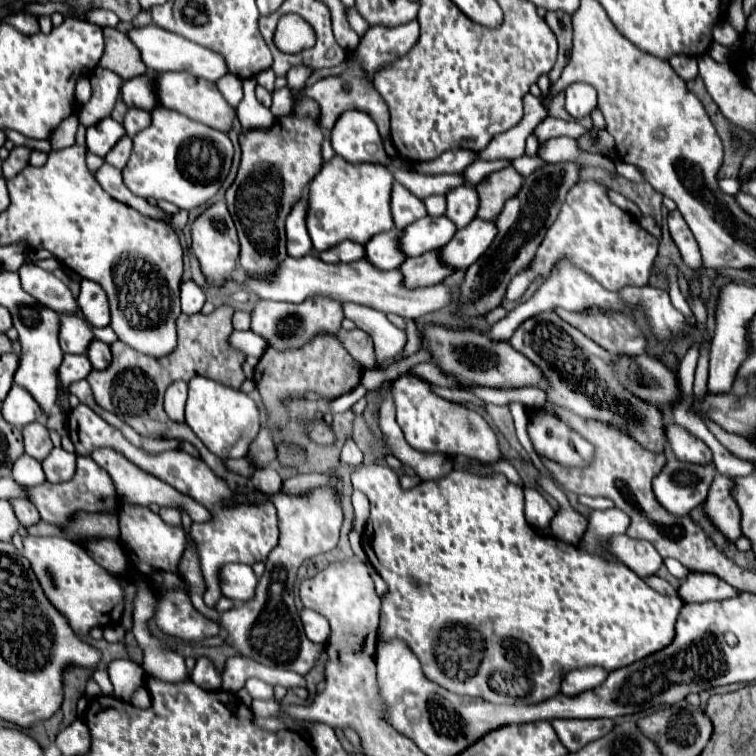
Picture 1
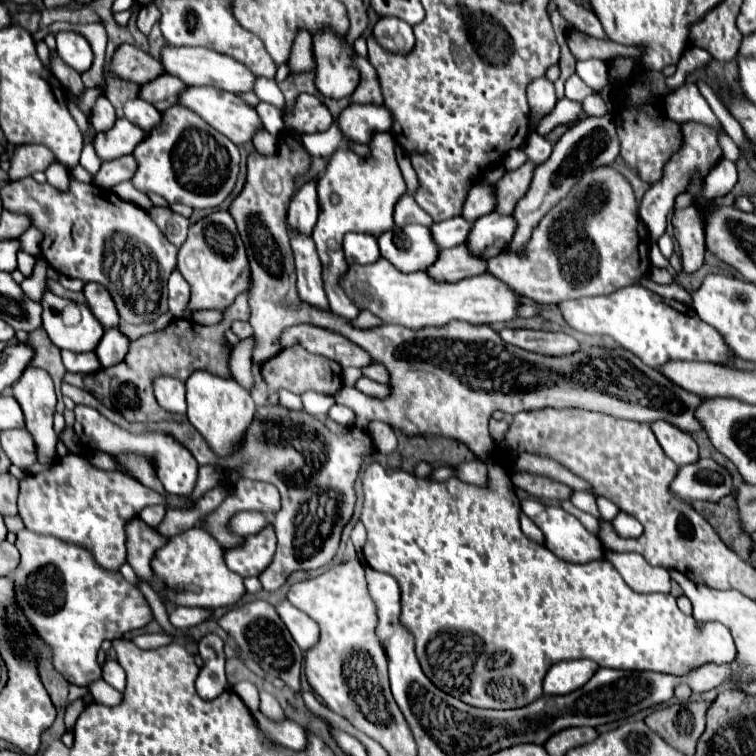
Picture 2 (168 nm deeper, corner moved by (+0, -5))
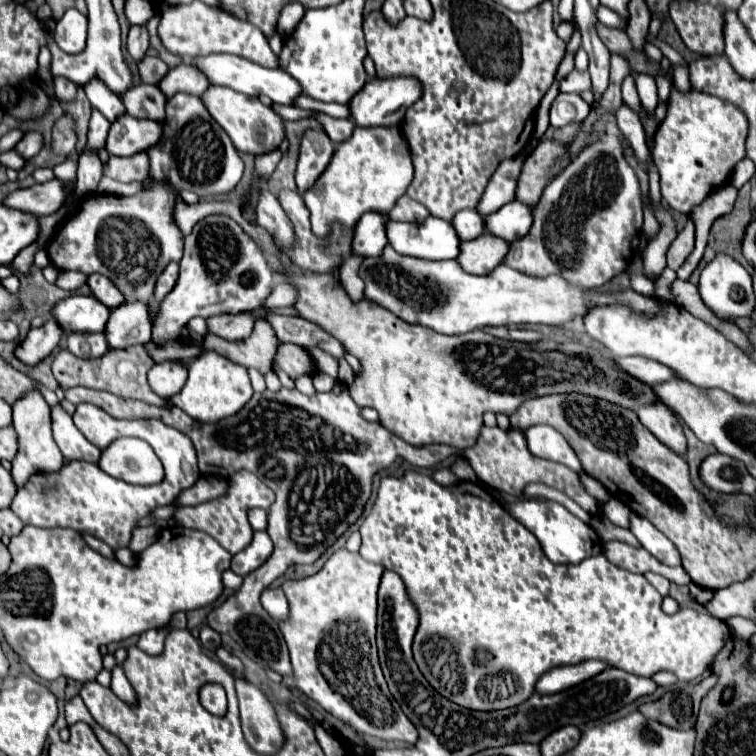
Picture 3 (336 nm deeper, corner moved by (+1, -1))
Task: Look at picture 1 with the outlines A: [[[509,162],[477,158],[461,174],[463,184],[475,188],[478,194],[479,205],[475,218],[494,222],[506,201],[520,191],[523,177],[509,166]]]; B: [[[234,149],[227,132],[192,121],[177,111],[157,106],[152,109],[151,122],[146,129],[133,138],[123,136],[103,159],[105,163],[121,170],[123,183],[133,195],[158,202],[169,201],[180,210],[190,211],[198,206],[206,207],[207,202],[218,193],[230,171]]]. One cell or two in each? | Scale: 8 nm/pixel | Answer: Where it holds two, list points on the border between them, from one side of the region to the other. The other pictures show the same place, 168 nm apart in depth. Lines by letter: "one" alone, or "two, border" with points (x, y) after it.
A: two, border (508, 166), (491, 171), (475, 187)
B: two, border (133, 138), (128, 160), (120, 169)

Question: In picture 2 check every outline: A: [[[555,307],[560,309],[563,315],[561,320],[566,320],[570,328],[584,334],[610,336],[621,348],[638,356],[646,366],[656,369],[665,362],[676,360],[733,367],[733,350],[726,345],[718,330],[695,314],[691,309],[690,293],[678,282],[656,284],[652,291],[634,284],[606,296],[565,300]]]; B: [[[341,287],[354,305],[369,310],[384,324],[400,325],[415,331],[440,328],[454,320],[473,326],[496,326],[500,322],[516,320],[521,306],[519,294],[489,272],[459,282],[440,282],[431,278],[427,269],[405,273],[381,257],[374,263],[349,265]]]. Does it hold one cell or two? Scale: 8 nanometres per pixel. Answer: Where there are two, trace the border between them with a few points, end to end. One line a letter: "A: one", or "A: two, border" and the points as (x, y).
A: two, border (651, 291), (671, 298), (690, 305)
B: one

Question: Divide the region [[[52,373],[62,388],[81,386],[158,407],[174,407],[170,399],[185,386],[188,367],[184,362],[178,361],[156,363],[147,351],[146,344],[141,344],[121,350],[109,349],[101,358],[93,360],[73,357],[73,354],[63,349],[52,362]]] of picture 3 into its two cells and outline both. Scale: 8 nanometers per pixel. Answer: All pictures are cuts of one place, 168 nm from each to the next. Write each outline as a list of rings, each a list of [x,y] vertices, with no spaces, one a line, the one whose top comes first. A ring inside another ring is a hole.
[[[146,344],[129,346],[121,350],[109,349],[101,358],[93,360],[73,357],[73,354],[63,349],[57,353],[54,362],[52,362],[52,373],[62,388],[81,386],[109,392],[124,399],[146,402],[158,407],[174,407],[171,401],[155,395],[155,392],[149,387],[148,372],[154,364],[156,362],[147,351]]]
[[[178,361],[156,363],[148,372],[148,383],[151,390],[155,392],[155,395],[168,401],[183,389],[187,378],[187,364]]]

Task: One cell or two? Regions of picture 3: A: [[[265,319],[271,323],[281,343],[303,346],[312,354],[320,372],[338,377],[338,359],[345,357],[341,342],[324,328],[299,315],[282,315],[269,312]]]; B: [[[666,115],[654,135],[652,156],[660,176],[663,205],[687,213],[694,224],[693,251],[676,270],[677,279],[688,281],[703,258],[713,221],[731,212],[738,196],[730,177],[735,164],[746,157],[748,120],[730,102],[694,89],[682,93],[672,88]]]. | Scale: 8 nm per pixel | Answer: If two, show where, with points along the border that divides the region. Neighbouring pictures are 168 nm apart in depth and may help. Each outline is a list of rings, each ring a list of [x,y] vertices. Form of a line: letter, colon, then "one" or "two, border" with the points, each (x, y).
A: two, border (305, 348), (314, 346), (323, 349), (337, 359)
B: two, border (729, 183), (727, 182), (713, 189), (687, 213)

